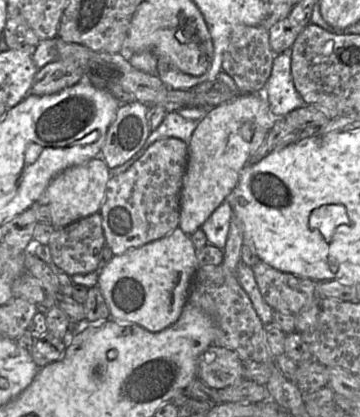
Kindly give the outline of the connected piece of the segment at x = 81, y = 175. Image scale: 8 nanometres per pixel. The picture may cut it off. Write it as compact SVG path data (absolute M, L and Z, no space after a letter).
M100 157L59 173L44 193L51 212L51 225L56 229L63 228L79 219L99 213L105 198L106 185L111 177L110 169Z

